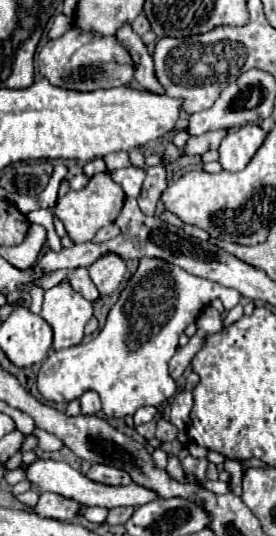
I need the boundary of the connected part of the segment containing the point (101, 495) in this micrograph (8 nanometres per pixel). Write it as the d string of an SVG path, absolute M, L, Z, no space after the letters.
M36 461L32 465L28 465L26 469L26 475L28 479L40 489L40 491L52 491L52 493L58 493L62 497L68 497L68 499L74 499L86 507L90 505L98 505L98 507L106 507L106 509L112 509L112 507L140 507L144 503L150 503L150 501L156 501L160 495L152 489L146 489L142 485L136 485L136 483L130 483L130 485L124 485L124 487L110 487L110 485L102 485L102 483L96 483L92 479L88 479L86 475L82 475L80 471L72 469L70 465L66 463L58 463L58 461Z

